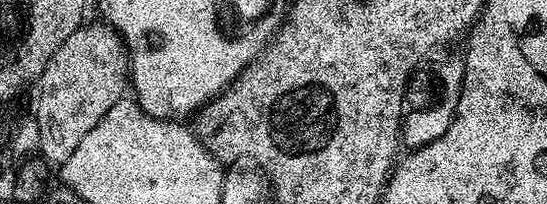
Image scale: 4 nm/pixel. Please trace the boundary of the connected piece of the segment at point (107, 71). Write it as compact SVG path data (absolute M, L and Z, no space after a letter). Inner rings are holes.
M82 24L63 45L55 56L47 60L41 77L35 83L37 90L37 114L41 141L40 157L50 164L65 162L76 146L107 116L111 104L126 97L131 82L129 52L121 41L120 34L108 24L89 26ZM126 86L126 90L125 90Z

